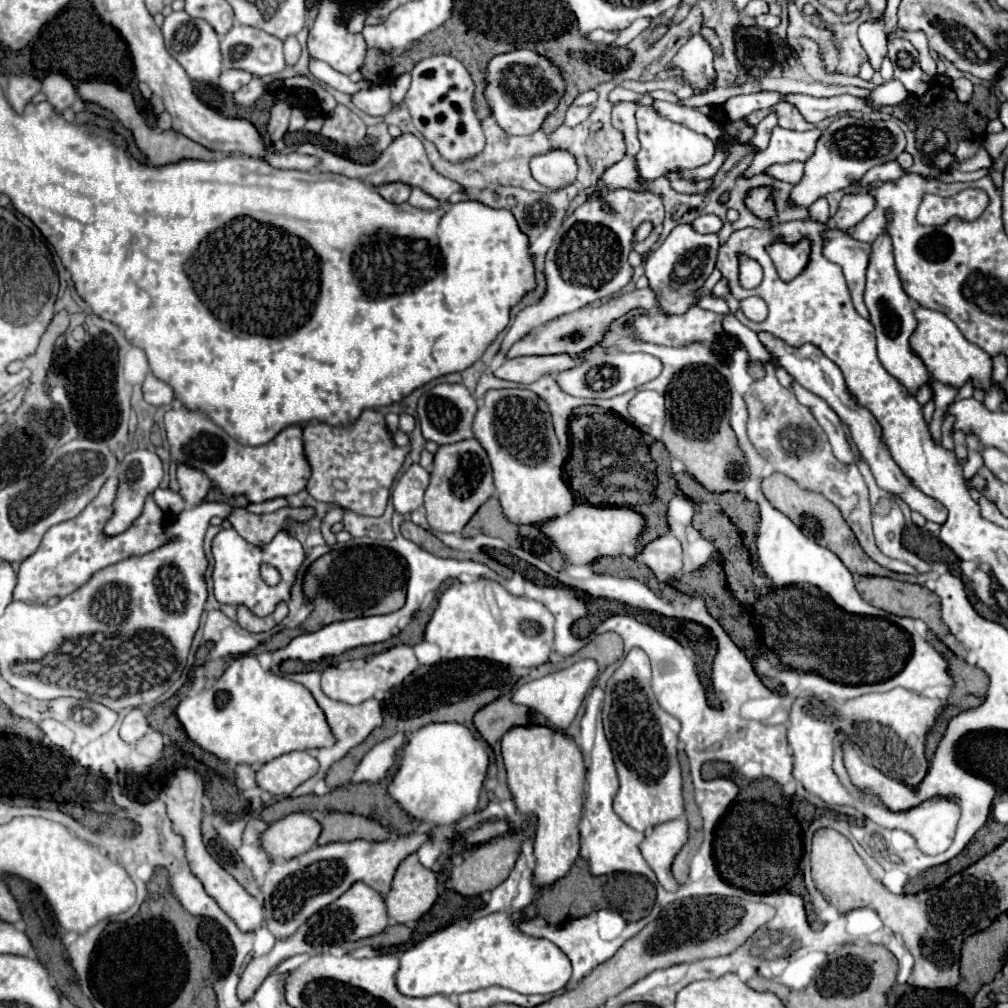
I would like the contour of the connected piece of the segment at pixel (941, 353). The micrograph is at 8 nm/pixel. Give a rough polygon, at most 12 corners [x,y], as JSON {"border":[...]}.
{"border":[[916,307],[910,347],[940,383],[992,385],[992,359],[940,311]]}

